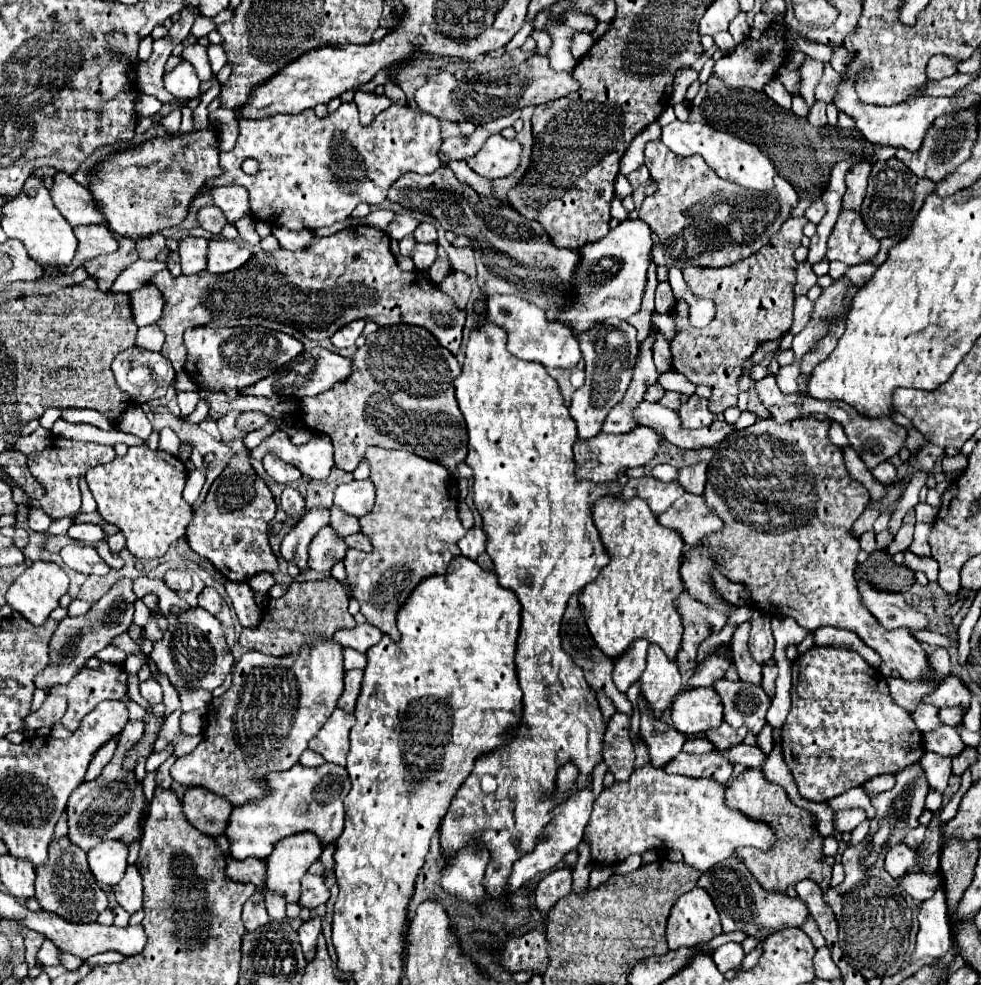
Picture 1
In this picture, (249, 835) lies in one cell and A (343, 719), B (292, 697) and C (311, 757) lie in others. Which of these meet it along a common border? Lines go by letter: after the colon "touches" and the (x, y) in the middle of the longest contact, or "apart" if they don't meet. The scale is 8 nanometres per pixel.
A: touches (335, 763)
B: touches (267, 785)
C: touches (311, 766)

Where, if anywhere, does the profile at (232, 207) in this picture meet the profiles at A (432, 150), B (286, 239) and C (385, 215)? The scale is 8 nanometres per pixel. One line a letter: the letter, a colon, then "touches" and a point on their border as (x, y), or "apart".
A: touches (240, 186)
B: apart
C: apart

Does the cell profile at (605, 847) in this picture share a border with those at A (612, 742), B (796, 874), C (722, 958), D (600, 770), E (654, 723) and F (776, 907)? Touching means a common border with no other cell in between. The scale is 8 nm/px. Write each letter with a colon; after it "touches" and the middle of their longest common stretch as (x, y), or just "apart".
A: touches (628, 779)
B: touches (754, 820)
C: apart
D: touches (600, 793)
E: touches (655, 765)
F: touches (718, 863)

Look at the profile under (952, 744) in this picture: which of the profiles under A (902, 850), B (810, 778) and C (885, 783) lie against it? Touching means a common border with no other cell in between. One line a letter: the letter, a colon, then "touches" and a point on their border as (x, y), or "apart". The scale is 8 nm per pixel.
A: apart
B: touches (922, 743)
C: apart

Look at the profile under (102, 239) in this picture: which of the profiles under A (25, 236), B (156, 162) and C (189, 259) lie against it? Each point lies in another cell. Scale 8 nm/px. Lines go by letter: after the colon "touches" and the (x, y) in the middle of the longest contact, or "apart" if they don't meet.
A: touches (76, 249)
B: touches (108, 228)
C: apart

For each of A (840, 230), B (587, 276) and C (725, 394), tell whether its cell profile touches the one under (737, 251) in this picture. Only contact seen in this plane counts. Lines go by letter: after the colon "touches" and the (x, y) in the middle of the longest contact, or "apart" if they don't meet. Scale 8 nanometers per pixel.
A: apart
B: touches (646, 223)
C: touches (740, 259)

